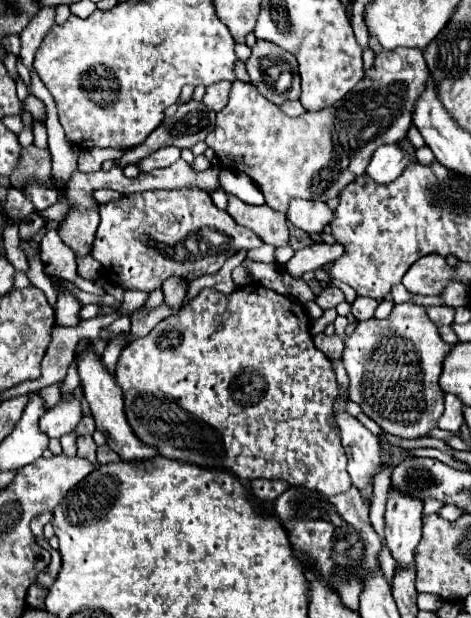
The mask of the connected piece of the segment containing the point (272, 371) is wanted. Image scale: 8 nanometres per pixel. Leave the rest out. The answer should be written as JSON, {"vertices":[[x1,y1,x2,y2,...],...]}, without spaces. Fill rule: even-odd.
{"vertices":[[259,284,243,286,235,290,233,294,225,296,213,288,201,290,189,304,181,308,177,316,169,316,161,320,147,336,133,340,127,344,117,360,115,368,115,380,123,390,125,396,125,416,129,426,133,428,135,436,155,448,161,456,181,460,187,464,195,464,201,468,213,468,213,470,229,470,235,476,241,476,241,480,253,480,253,478,271,478,271,480,285,480,293,486,305,486,309,490,319,490,323,494,341,494,349,490,353,484,349,480,347,472,347,460,345,452,341,448,341,440,337,436,337,430,333,428,333,402,337,398,337,382,335,372,331,366,331,360,315,348,313,336,309,330,309,316,301,304,295,300,289,300,269,288,263,288],[221,314,223,324,217,328,213,324,213,318]]}

